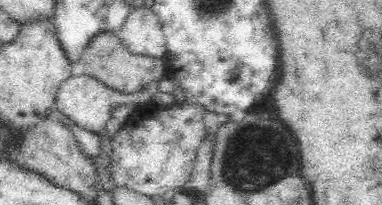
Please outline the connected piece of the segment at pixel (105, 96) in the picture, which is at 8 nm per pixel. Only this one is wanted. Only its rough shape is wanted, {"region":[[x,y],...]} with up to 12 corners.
{"region":[[85,72],[61,80],[54,107],[93,133],[119,100],[143,100]]}

